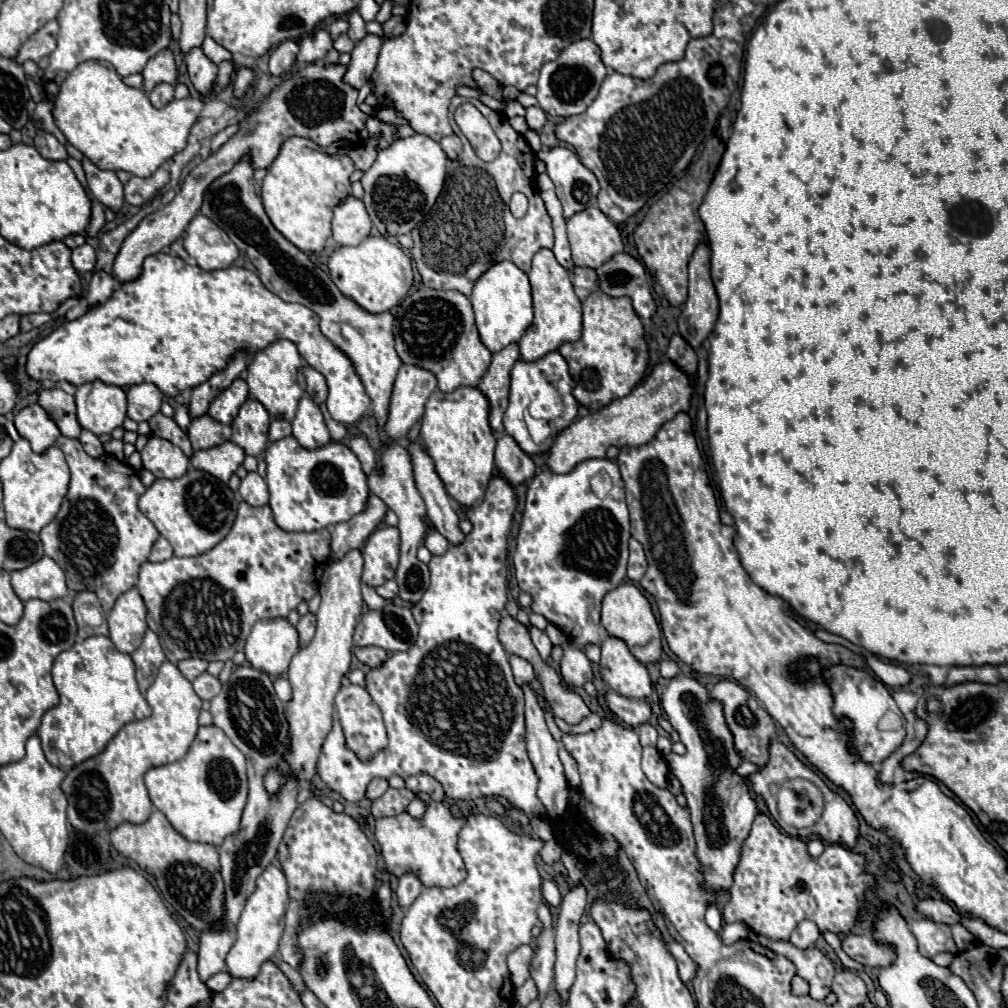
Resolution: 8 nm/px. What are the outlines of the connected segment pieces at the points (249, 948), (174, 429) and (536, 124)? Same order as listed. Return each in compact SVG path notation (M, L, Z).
M268 866L262 876L256 880L256 890L248 898L240 922L238 922L238 940L230 948L228 958L226 958L226 972L232 978L244 978L252 980L260 972L260 966L268 960L278 950L282 932L284 932L284 914L286 914L286 902L288 902L288 886L286 886L286 876L280 868Z
M158 412L156 416L152 416L152 418L148 420L148 424L150 424L152 434L156 434L158 438L170 440L170 442L176 444L178 448L182 448L182 452L184 452L188 458L192 458L194 448L192 448L192 444L190 444L190 440L188 440L188 434L186 434L184 430L180 430L180 426L174 422L174 418L168 418L168 416L164 416L164 414Z
M530 108L530 110L526 112L526 122L528 122L528 126L530 126L532 130L540 130L540 128L544 126L544 122L546 122L544 110L540 110L540 108Z

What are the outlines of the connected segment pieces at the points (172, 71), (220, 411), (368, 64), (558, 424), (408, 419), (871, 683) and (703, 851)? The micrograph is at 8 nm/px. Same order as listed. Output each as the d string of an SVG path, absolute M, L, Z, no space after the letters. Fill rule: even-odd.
M166 50L166 52L160 52L158 56L154 56L142 70L142 76L144 76L144 92L152 92L152 88L162 82L174 86L178 72L174 66L172 52Z
M236 378L222 394L214 398L208 414L222 424L230 424L246 398L248 398L248 384L242 378Z
M366 34L366 38L362 38L354 50L352 50L352 60L348 64L348 72L344 76L344 80L348 84L352 84L354 88L362 88L368 78L372 76L372 70L376 68L376 58L380 54L380 46L384 44L386 36L378 36L378 34Z
M550 352L550 354L546 354L546 356L542 356L540 360L534 360L534 362L526 362L526 360L518 360L516 364L514 364L514 368L512 368L512 384L510 384L510 404L508 404L508 410L506 410L506 414L504 414L504 428L506 428L506 432L518 442L518 446L526 452L526 454L530 454L530 456L534 456L534 454L538 454L538 452L544 452L544 450L548 450L548 444L544 444L548 442L548 440L551 440L554 438L562 428L566 428L566 426L570 426L574 420L576 420L576 416L578 416L578 404L576 404L576 400L574 400L574 396L572 395L572 388L574 388L574 382L572 382L572 376L570 376L570 372L568 372L568 362L564 360L564 356L560 354L560 352ZM525 413L529 413L533 418L540 419L548 422L548 425L550 426L552 430L552 435L550 438L546 439L541 444L534 444L532 442L532 438L530 436L530 432L528 432L528 428L526 428L525 423Z
M402 364L394 382L394 392L390 400L390 416L384 426L392 440L406 436L410 426L424 414L424 402L436 390L436 376L430 370L420 370L420 366Z
M800 658L788 670L792 672L794 682L806 682L806 680L822 678L830 686L832 696L834 696L832 712L834 712L836 720L848 718L852 722L852 728L846 728L846 734L852 738L852 748L856 750L856 754L862 762L880 764L904 742L904 734L906 734L904 728L896 730L896 732L878 730L878 720L884 716L884 712L892 710L898 714L898 706L896 706L894 698L890 696L888 688L868 670L858 670L852 666L844 666L844 664L832 664L828 668L822 668L822 664L816 658Z
M674 676L660 702L670 724L678 730L680 740L686 746L684 756L668 754L666 762L670 772L682 782L688 800L696 838L696 858L704 876L702 888L708 892L730 890L732 870L736 868L736 862L740 862L740 846L744 846L744 838L748 838L748 830L752 828L758 810L744 778L736 774L742 758L734 750L732 734L724 722L722 704L710 700L708 690L688 676Z

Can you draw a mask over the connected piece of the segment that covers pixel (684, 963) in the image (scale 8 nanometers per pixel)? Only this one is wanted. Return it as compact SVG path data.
M670 942L668 944L672 956L676 958L678 962L678 972L680 972L680 980L682 982L690 982L694 976L696 976L696 964L694 964L692 958L684 952L684 948L678 944L678 942Z

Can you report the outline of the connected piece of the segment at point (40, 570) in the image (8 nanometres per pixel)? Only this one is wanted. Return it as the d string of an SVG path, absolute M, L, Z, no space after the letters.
M42 556L24 570L10 572L10 576L12 576L12 588L22 602L30 598L50 602L68 596L64 570L48 556Z

